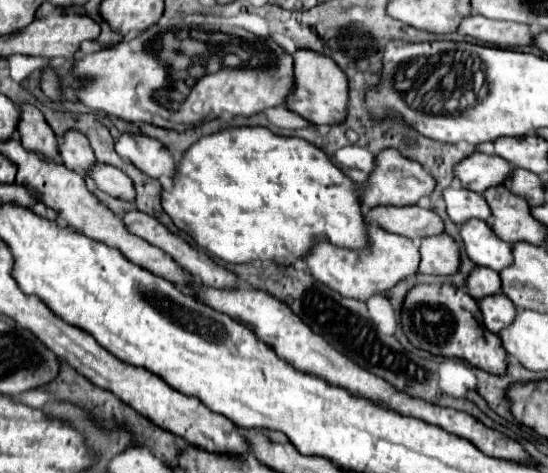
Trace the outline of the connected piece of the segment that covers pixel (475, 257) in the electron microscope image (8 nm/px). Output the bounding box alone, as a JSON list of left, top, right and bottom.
[460,220,512,272]

